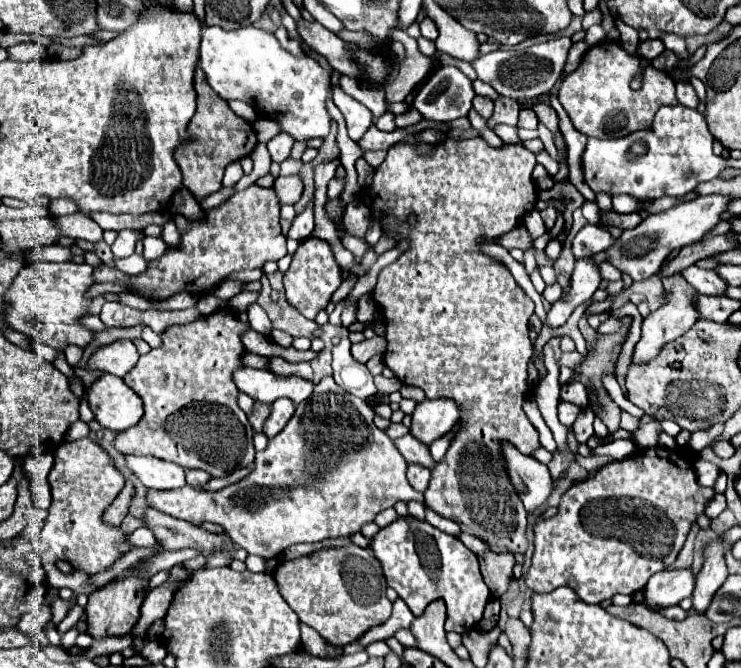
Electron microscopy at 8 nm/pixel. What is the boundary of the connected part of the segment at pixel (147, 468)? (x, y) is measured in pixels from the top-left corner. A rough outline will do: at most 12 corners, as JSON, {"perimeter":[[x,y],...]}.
{"perimeter":[[128,455],[128,467],[148,489],[186,485],[184,469],[156,457]]}

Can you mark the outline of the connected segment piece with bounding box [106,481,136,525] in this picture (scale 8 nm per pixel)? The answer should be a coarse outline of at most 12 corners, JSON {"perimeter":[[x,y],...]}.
{"perimeter":[[132,481],[120,491],[110,509],[106,509],[106,521],[120,525],[132,503]]}

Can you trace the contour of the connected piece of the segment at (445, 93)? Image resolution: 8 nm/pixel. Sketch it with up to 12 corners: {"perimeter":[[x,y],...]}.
{"perimeter":[[440,65],[414,97],[432,121],[466,117],[476,97],[454,65]]}

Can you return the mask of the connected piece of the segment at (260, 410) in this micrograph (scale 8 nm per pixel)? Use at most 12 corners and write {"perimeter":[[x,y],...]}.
{"perimeter":[[254,401],[248,421],[256,433],[264,433],[272,405]]}

